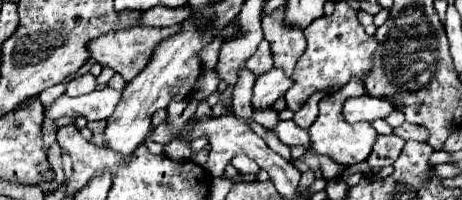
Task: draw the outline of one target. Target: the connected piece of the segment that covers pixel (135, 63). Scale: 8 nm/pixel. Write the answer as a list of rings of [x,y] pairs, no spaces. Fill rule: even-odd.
[[[178,24],[172,28],[148,28],[148,26],[136,26],[136,28],[128,28],[128,30],[120,30],[120,32],[108,32],[100,38],[94,38],[86,44],[90,58],[100,62],[102,66],[110,66],[114,68],[126,82],[130,82],[134,76],[138,76],[142,72],[142,68],[146,66],[146,62],[150,60],[150,54],[154,52],[154,46],[166,36],[172,34],[174,30],[178,30]]]

